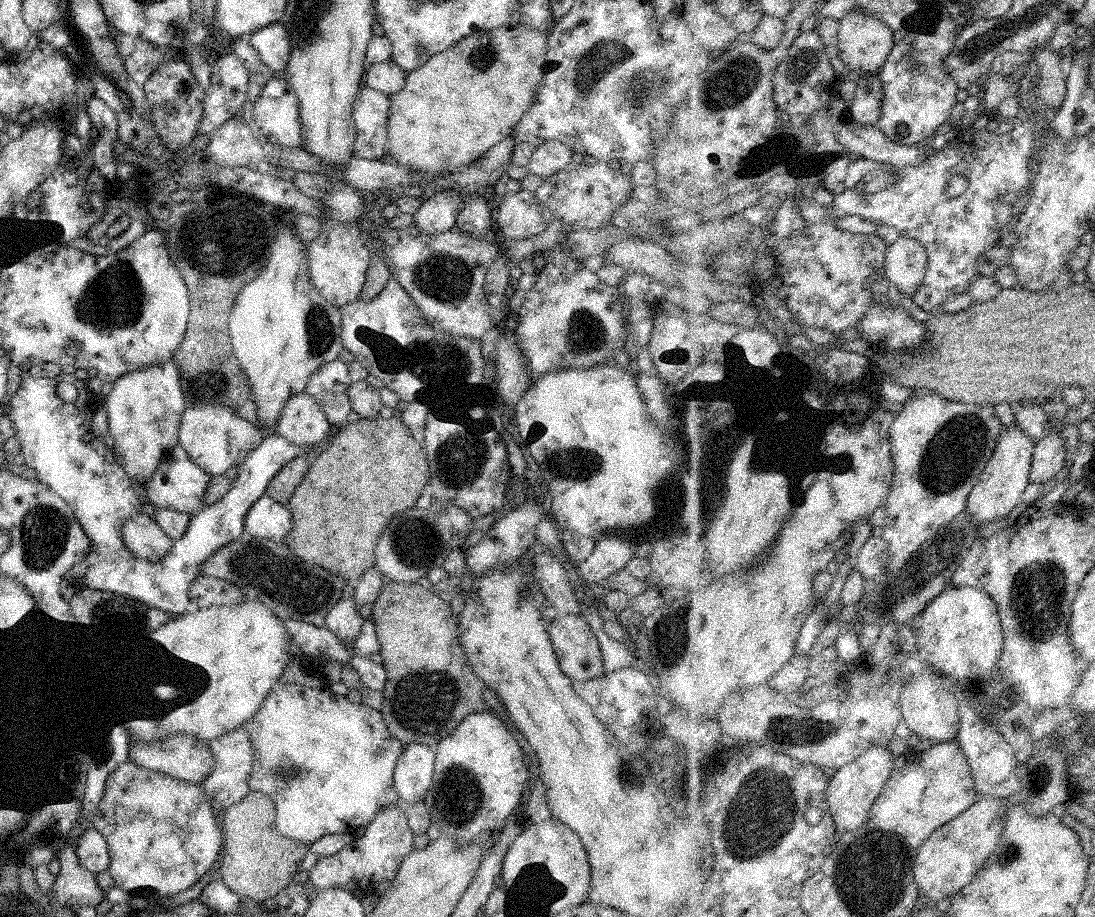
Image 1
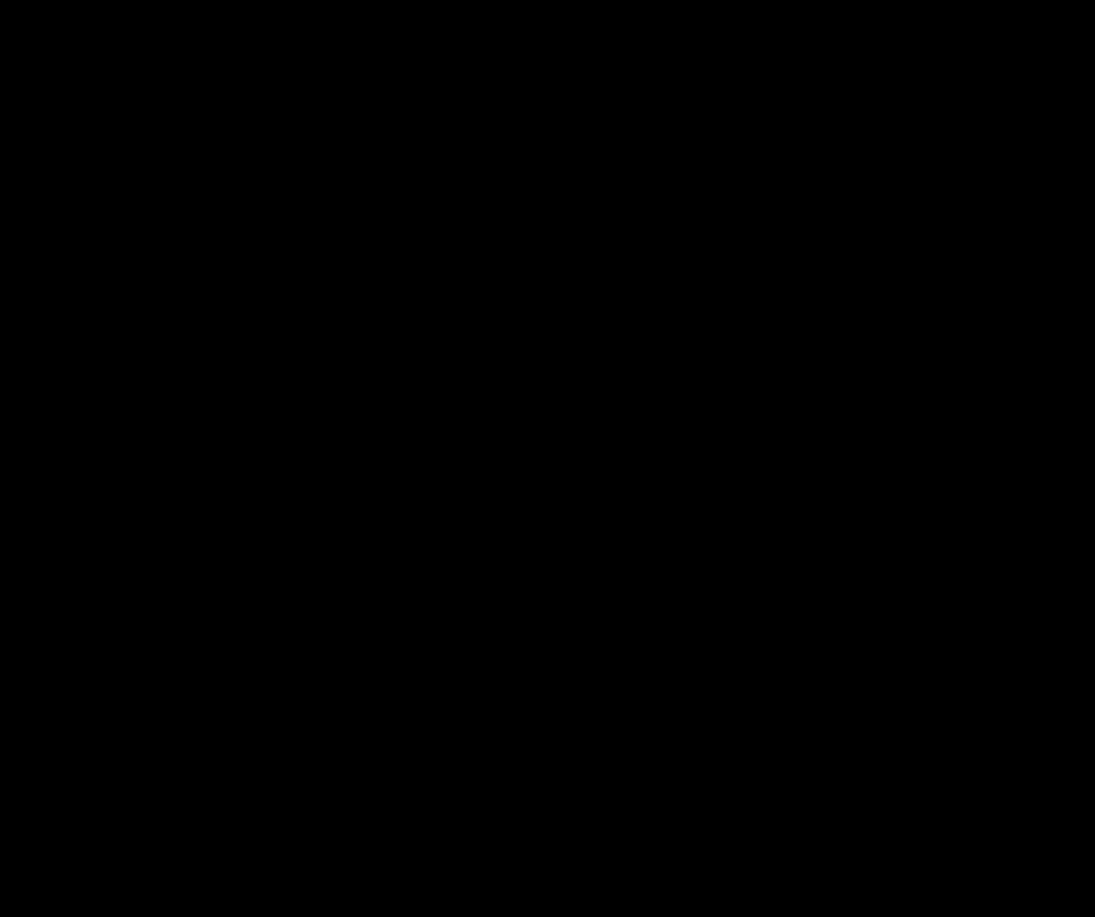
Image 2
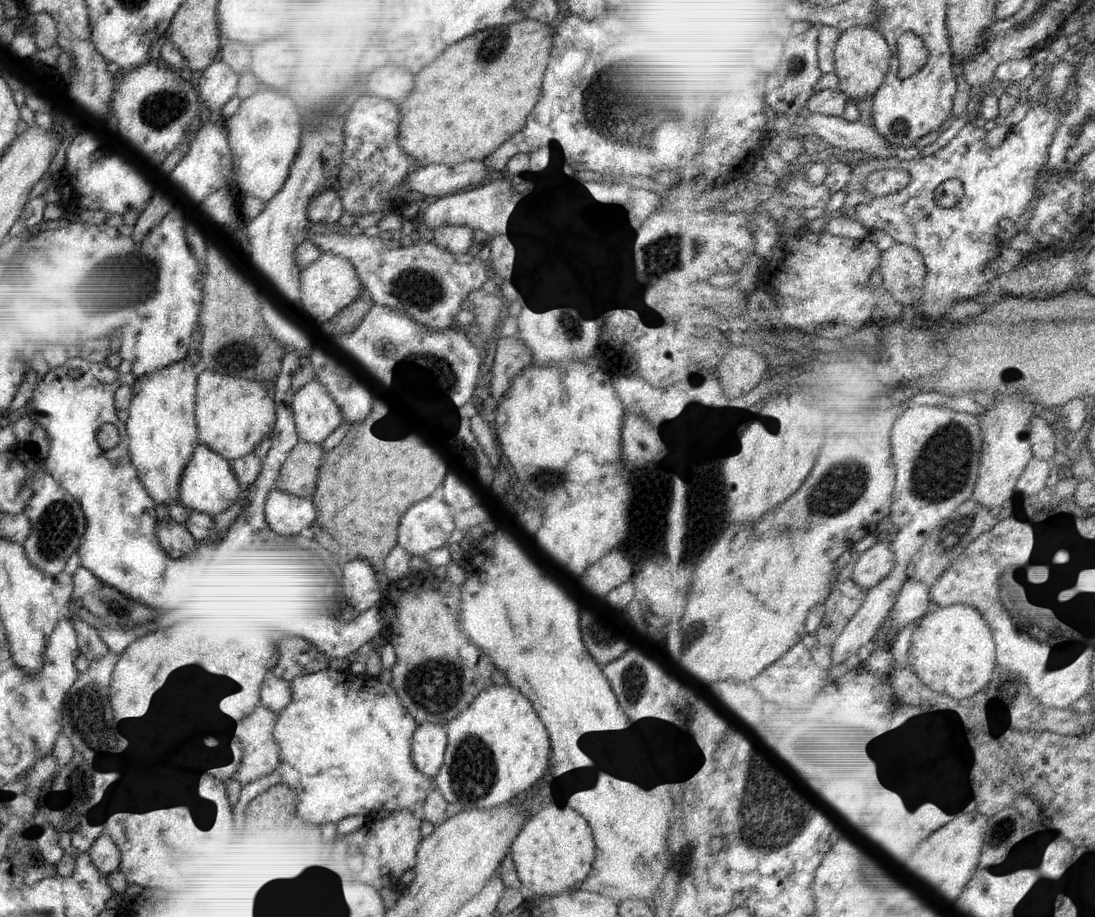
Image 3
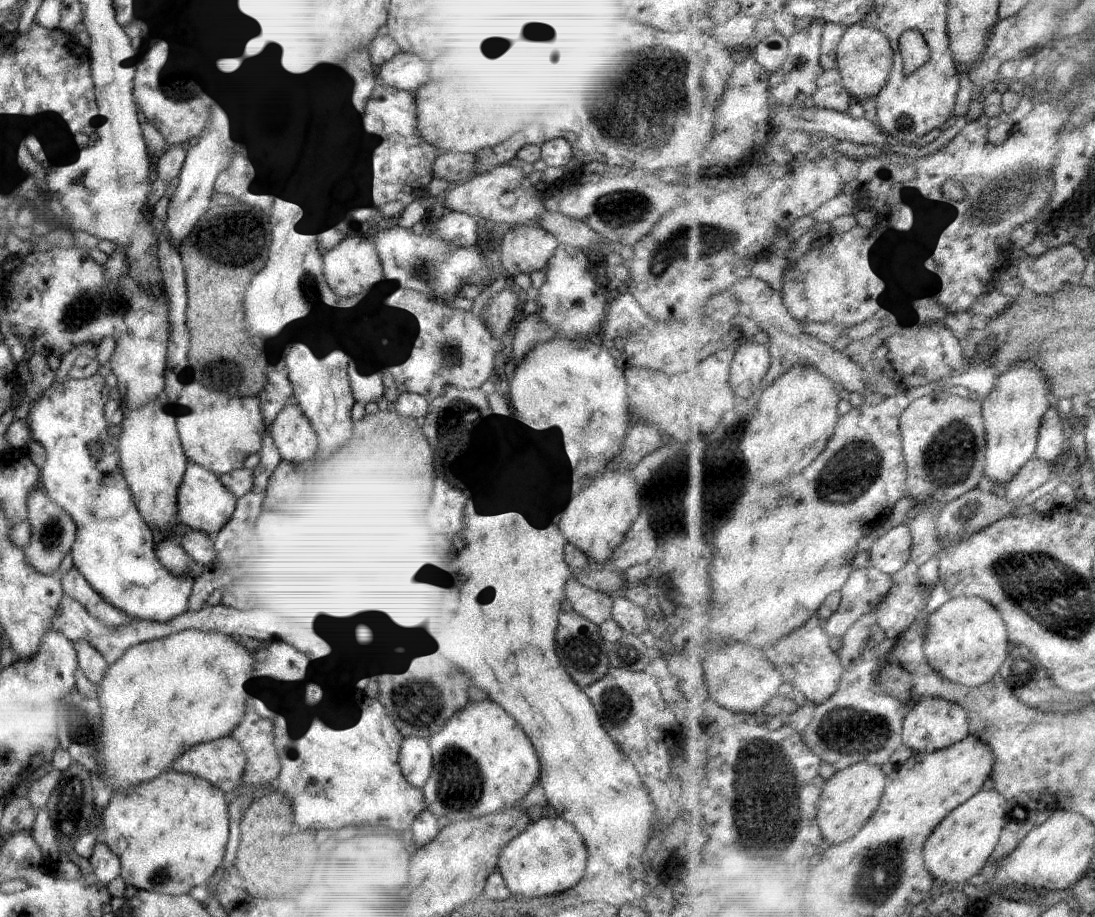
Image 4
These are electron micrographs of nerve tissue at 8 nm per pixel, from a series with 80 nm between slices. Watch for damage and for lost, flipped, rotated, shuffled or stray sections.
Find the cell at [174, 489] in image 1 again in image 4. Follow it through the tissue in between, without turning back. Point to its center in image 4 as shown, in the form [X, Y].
[204, 504]

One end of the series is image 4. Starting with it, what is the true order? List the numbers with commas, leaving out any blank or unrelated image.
4, 3, 1

